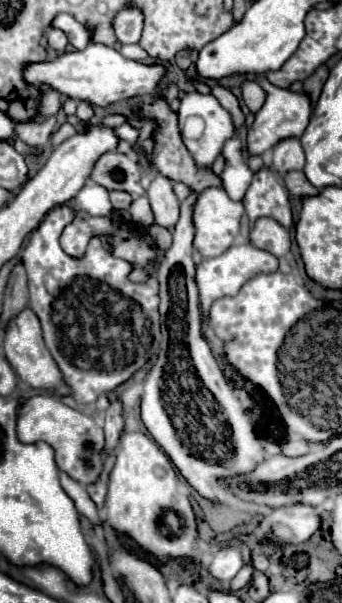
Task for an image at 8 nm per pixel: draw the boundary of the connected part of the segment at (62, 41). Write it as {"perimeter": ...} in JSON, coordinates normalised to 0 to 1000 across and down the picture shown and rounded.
{"perimeter":[[[155,46],[155,50],[137,53],[137,66],[143,66],[143,76],[161,80],[167,86],[184,86],[190,76],[196,76],[196,60],[190,60],[190,53],[184,53],[184,50],[167,50],[167,46]]]}

